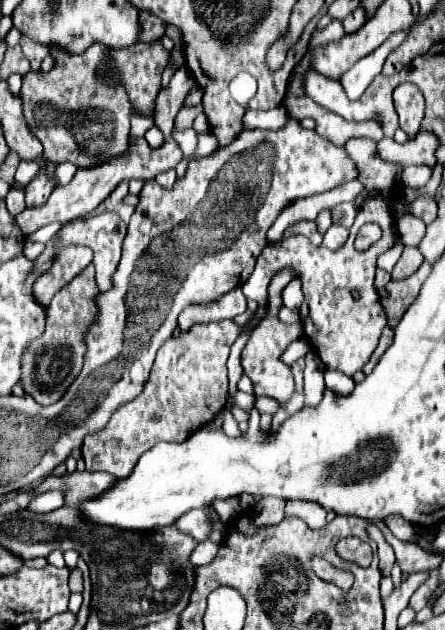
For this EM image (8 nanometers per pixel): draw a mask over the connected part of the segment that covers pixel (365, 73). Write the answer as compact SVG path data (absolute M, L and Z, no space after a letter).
M408 31L394 33L382 47L378 47L372 55L360 59L352 69L348 69L340 77L340 83L342 83L348 99L354 101L354 99L358 99L366 91L370 81L382 71L382 65L384 65L384 59L388 57L388 53L392 49L396 49L402 43L402 39L406 39L406 35L408 35Z

